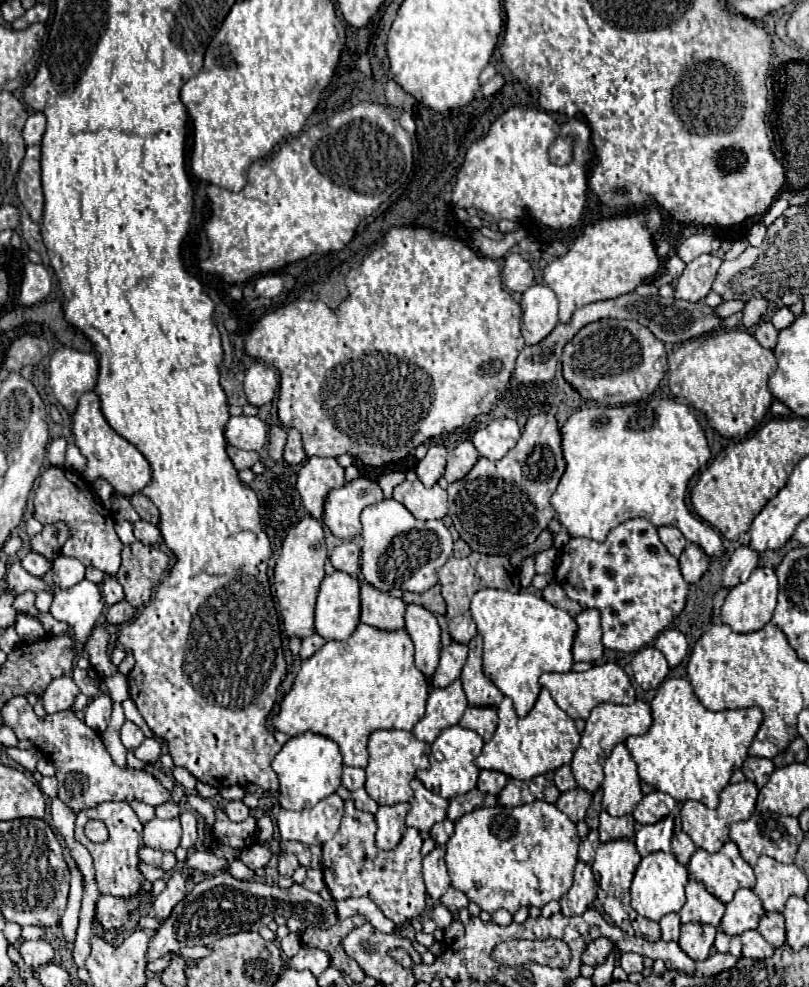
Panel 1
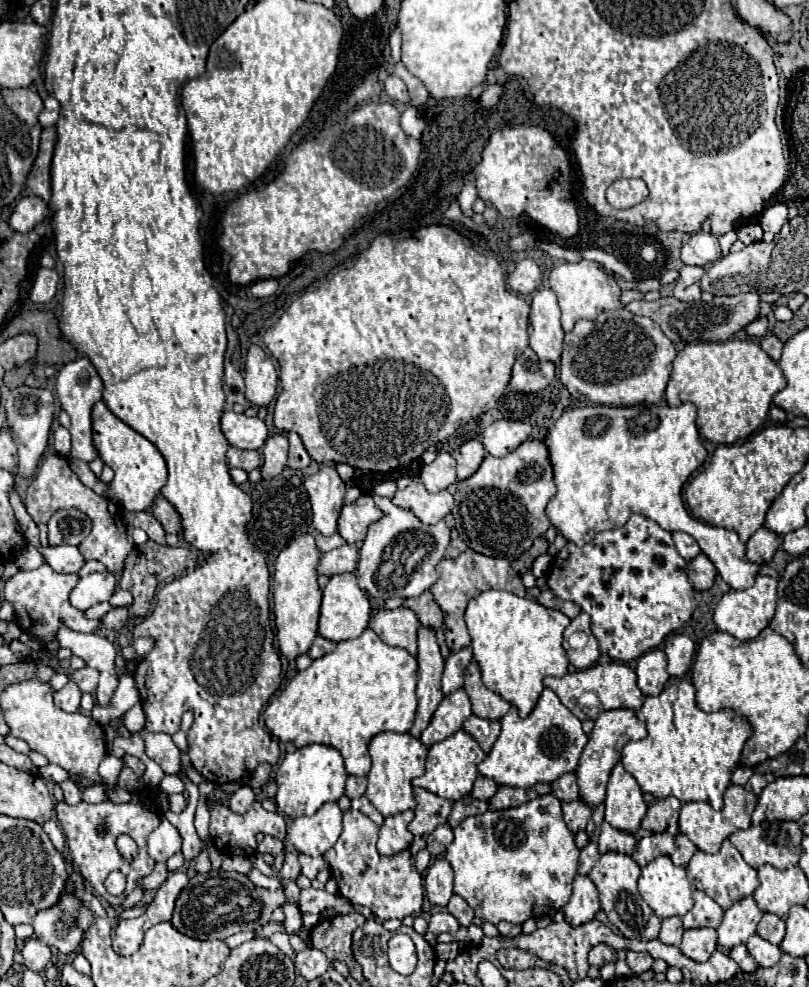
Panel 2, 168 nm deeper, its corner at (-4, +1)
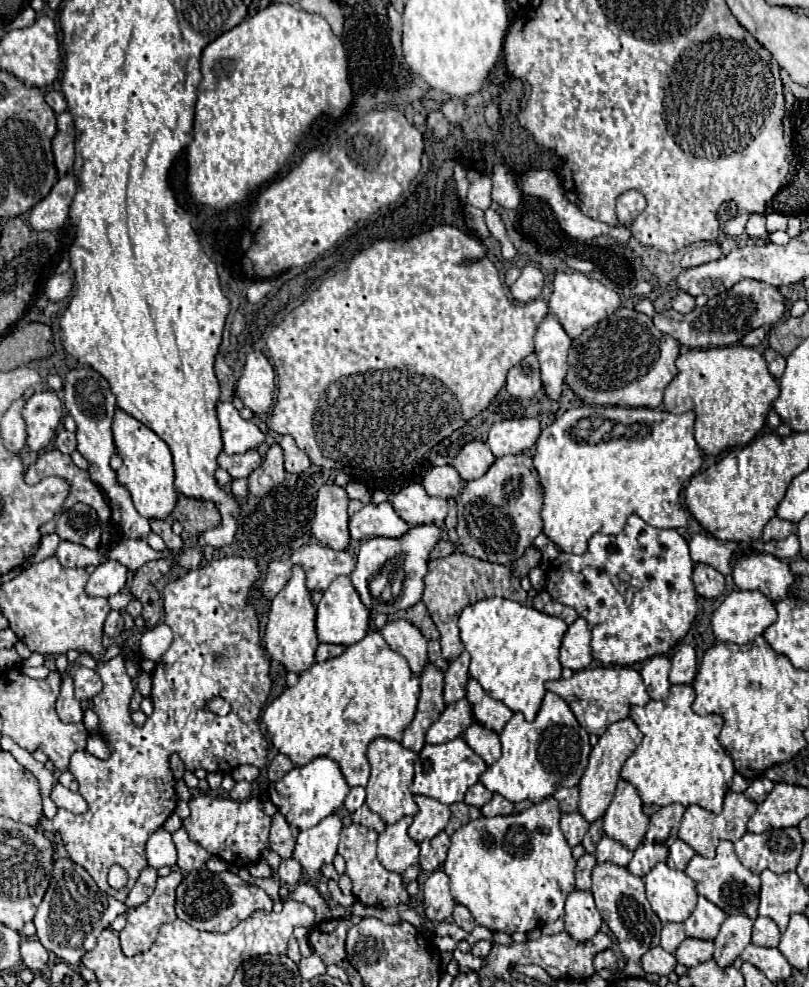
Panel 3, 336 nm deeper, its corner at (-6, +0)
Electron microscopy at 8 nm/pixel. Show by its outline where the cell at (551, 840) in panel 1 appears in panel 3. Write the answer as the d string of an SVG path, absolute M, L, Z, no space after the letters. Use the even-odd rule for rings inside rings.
M547 797L539 805L517 815L479 817L451 835L451 847L443 863L443 871L451 881L451 895L455 903L465 905L473 913L477 925L483 925L493 933L503 931L511 935L515 931L529 933L533 929L541 929L545 923L553 923L563 917L565 899L571 891L575 891L575 859L559 829L559 819L559 803L555 797Z

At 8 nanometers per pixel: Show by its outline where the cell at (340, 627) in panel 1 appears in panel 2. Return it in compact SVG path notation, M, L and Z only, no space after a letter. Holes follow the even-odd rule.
M353 572L335 574L329 584L323 588L323 604L321 604L321 618L319 618L319 634L327 640L341 642L357 638L369 624L371 604L367 594L359 588L357 576Z

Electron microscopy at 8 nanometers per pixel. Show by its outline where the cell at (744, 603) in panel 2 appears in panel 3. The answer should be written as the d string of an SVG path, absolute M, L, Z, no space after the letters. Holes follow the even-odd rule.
M733 591L711 617L713 635L723 643L749 643L773 625L775 605L759 591Z

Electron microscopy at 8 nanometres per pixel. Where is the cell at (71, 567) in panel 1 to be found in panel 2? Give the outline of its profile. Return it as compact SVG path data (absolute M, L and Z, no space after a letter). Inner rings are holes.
M61 544L61 546L47 546L47 548L41 548L41 554L45 558L45 562L55 570L57 566L61 570L71 570L71 560L83 560L81 552L75 548L75 546L67 546L67 544Z

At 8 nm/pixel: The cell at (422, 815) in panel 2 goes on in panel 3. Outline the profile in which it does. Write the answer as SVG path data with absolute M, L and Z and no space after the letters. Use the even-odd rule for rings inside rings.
M415 795L415 803L419 805L419 813L413 817L413 823L409 827L409 837L421 843L425 839L433 839L439 831L445 829L451 811L449 805L443 805L425 795Z

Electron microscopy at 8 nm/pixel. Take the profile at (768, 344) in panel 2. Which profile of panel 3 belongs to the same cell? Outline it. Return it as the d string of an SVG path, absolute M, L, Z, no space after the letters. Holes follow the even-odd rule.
M767 349L765 351L765 361L767 361L769 373L779 381L781 375L783 375L783 369L785 369L785 359L779 353L775 353L773 349Z

